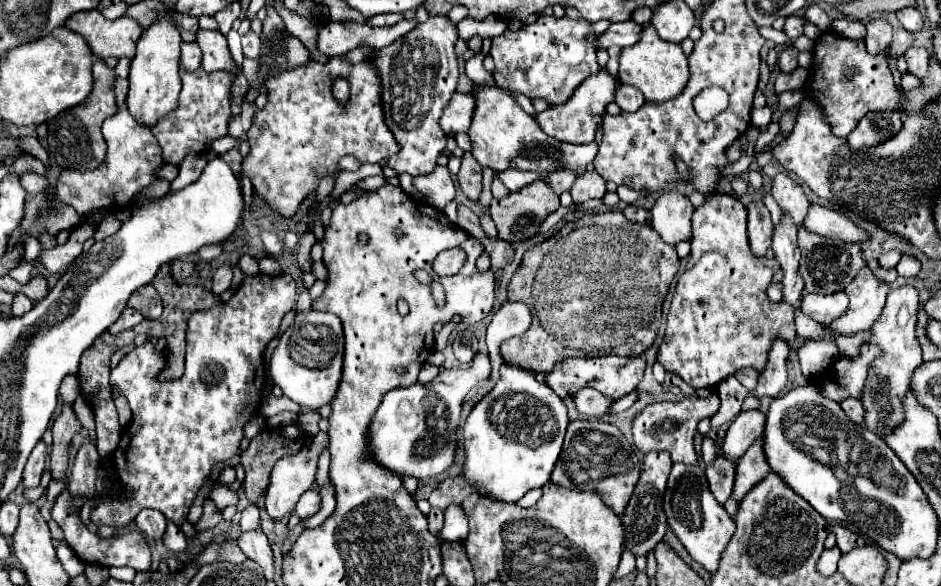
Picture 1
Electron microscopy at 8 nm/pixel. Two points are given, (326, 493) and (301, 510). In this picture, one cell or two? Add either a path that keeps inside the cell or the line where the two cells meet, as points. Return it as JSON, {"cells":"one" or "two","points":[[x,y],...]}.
{"cells":"two","points":[[302,521],[308,520],[310,517],[316,515],[316,513],[318,513],[319,511],[319,493],[315,487]]}

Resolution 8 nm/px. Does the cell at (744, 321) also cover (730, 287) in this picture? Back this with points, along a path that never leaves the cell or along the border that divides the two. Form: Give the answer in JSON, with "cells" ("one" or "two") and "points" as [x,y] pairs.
{"cells":"one","points":[[732,303]]}

